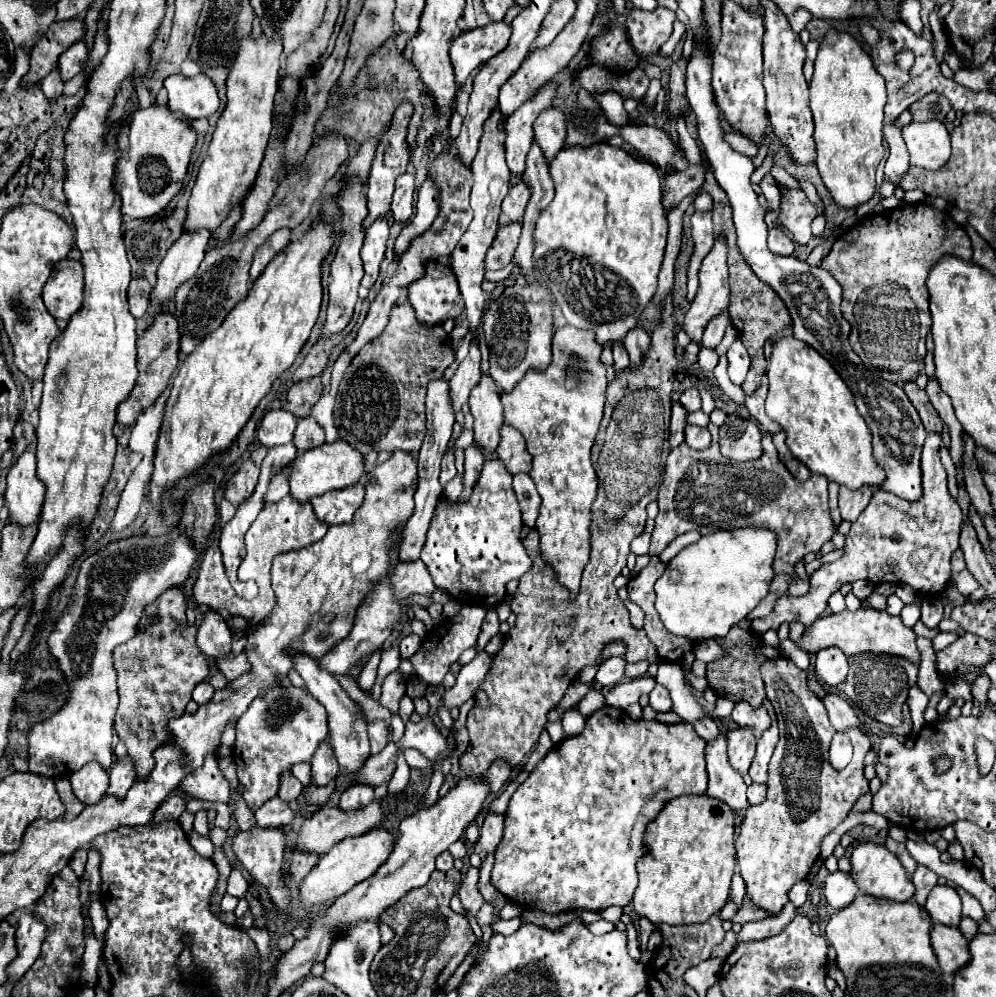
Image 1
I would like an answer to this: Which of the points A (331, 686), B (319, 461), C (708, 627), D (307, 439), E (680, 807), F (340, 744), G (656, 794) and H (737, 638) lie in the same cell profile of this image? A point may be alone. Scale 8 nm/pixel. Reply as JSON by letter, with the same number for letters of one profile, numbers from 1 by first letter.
{"A":1,"B":2,"C":3,"D":4,"E":5,"F":1,"G":6,"H":7}

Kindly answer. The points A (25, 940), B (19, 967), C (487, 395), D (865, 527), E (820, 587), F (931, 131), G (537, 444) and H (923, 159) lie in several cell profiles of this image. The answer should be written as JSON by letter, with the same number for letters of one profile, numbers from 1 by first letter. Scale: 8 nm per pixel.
{"A":1,"B":1,"C":2,"D":3,"E":3,"F":4,"G":5,"H":4}

